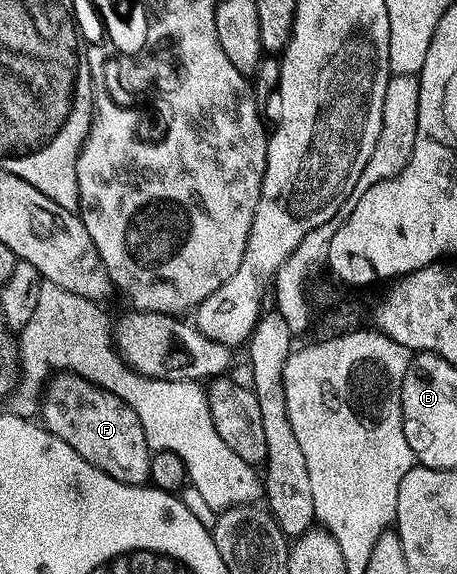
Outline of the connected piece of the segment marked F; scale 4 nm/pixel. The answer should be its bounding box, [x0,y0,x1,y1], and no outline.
[38,371,153,485]

